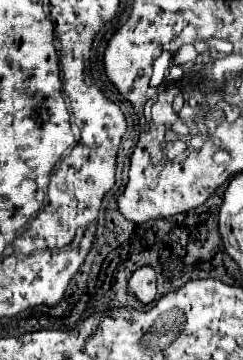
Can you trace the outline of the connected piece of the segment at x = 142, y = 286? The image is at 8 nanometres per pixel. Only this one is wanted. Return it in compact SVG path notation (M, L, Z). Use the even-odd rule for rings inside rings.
M141 267L137 269L131 279L129 279L129 287L135 293L135 297L143 303L149 305L155 301L157 289L155 289L155 271L151 267Z

